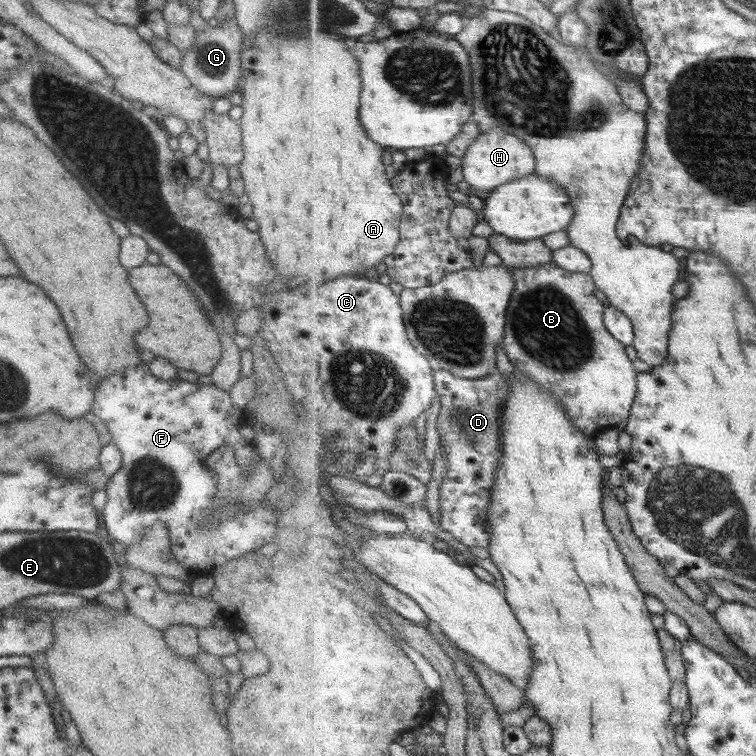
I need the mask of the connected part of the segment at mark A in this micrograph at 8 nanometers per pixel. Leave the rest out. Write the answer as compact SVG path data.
M261 29L254 34L248 34L242 40L240 73L243 76L243 85L239 90L242 96L240 105L242 115L238 124L244 155L238 163L238 167L244 192L252 206L251 218L259 224L259 230L256 233L261 238L261 242L265 242L263 244L265 258L269 258L269 262L275 268L275 272L279 274L279 278L287 278L287 280L299 278L299 282L307 282L307 284L325 284L344 276L365 277L367 270L384 262L396 251L397 245L400 243L400 224L404 201L396 193L396 189L391 186L391 180L387 180L385 162L383 162L385 148L368 137L368 132L360 121L362 76L360 64L350 50L351 47L352 44L349 45L347 40L341 38L337 33L327 33L326 31L319 31L319 33L311 31L311 33L305 33L303 38L291 38L290 34L278 34L278 32L268 32L267 29Z

